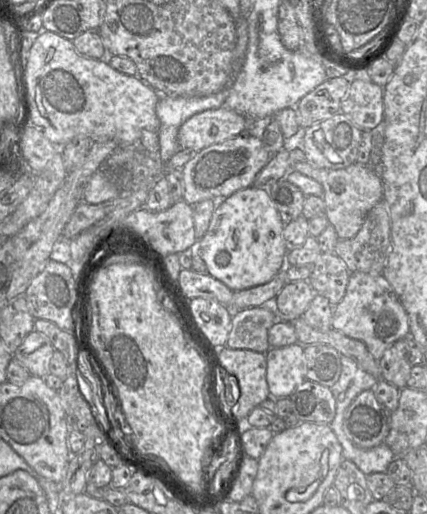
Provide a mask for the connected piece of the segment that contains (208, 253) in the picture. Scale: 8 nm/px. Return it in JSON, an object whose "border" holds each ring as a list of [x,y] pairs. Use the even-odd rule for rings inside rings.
{"border":[[[251,186],[227,197],[215,209],[207,232],[197,240],[196,252],[205,262],[209,275],[224,283],[233,292],[264,285],[286,267],[288,251],[283,240],[284,226],[268,190]]]}

